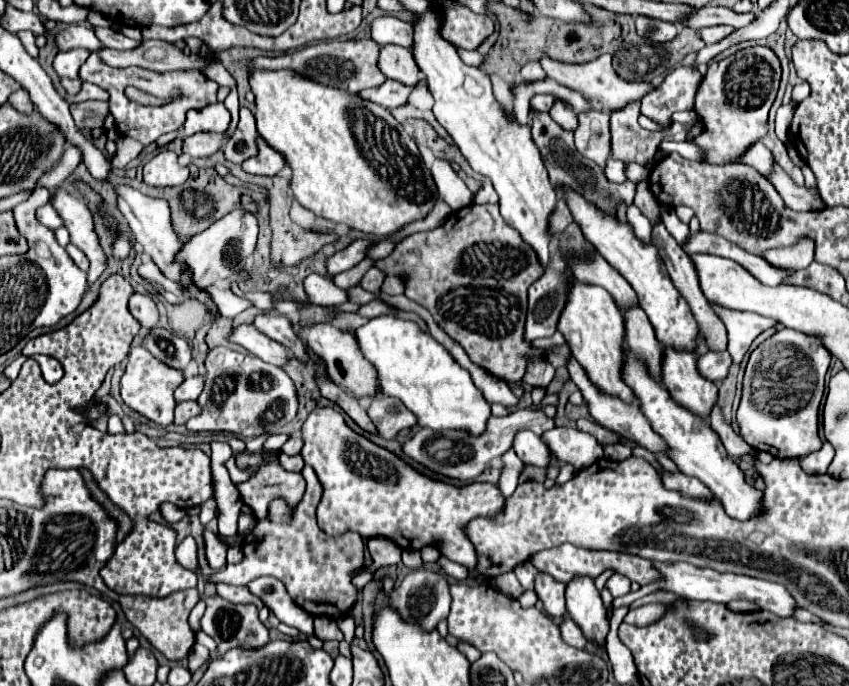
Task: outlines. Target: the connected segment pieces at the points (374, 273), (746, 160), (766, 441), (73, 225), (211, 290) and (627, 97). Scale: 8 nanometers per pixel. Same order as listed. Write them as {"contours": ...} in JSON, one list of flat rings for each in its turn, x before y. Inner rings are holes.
{"contours":[[[372,267,364,277,362,277,362,281,360,281,360,285,364,287,364,289,368,289,368,291,376,291,380,285,382,285,382,281,384,281,384,277,386,275,382,275,380,273,380,269,378,267]],[[756,141,754,145,750,145,750,149,746,149,746,153,742,157,738,157,736,163,742,163,742,165,750,165,754,169,758,169,758,173,766,175,772,171,772,163,774,163,774,157,772,153,760,143]],[[780,329,768,341,764,341,758,349,752,351,746,373,744,373,744,389,742,389,742,439,756,451,768,451,778,459,800,459,822,447,818,435,818,409,824,395,824,379,830,367,830,351,822,345,818,337,810,337,798,333,794,329],[754,379,766,379,768,387,764,387,764,395,754,395]],[[62,189,52,191,50,203,56,207,60,217,64,219,64,225,70,231,72,243,78,249,82,249,86,253,86,257,90,259,88,285,94,285,102,277,104,269,108,267,108,259,106,259,106,253,94,231,92,213,90,213,88,205,84,201,80,201,80,197,74,197]],[[228,279,217,281,214,285,207,287,206,291,211,295,222,316,234,318,254,304,247,299,236,296,230,290,228,283]],[[602,55,590,63,560,63,560,61,554,61,550,57,542,57,540,59,546,75,554,81,558,81,560,85,564,87,570,87,578,93,582,93,584,97,588,97,594,105,594,109,602,111,602,109,608,109,608,111,616,111,616,109,622,109,624,105,636,101,636,99,642,99,648,91,652,91,652,85,650,83,644,83,644,81,634,81,634,83,628,83,624,81,622,77,616,75,616,71,612,69,612,57,610,55]]]}

